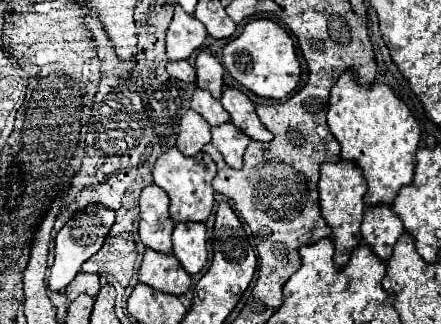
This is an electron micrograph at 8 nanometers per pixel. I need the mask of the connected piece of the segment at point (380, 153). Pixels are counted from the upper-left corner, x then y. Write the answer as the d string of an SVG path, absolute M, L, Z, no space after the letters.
M352 69L344 71L330 91L328 127L342 147L342 157L354 159L366 177L366 205L392 203L398 189L412 181L414 151L420 143L420 125L390 85L378 81L362 85Z

